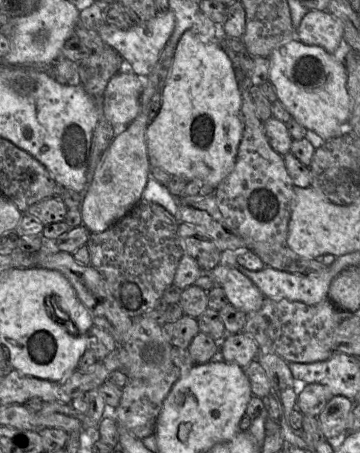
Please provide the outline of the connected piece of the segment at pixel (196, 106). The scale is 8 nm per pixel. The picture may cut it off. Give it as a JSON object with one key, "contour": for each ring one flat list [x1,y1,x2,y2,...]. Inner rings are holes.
{"contour":[[192,29,186,30,181,36,175,50,170,73,162,90,161,107,157,116,148,125,146,130,146,143,150,166,163,169,167,173,186,179,201,179,212,187,217,187,220,182,231,172,236,161,238,148,242,139,242,92,239,89,235,72,228,55,217,42,205,42,200,40]]}

